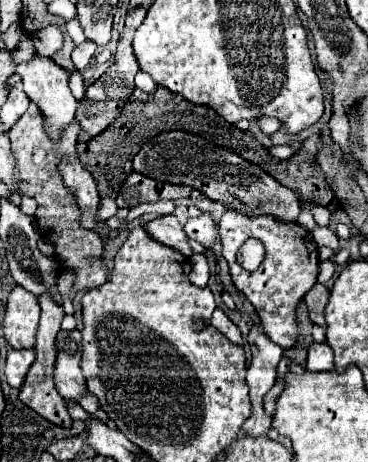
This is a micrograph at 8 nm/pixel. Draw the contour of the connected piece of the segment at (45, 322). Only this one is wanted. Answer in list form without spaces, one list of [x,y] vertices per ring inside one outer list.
[[[44,295],[40,299],[40,307],[42,307],[42,315],[40,315],[40,327],[38,327],[36,335],[36,343],[34,351],[36,351],[36,361],[32,363],[26,381],[20,389],[20,401],[24,405],[28,405],[30,409],[34,409],[38,415],[42,415],[44,419],[48,419],[54,425],[60,425],[64,429],[72,427],[72,419],[70,413],[66,409],[66,403],[62,399],[62,395],[58,393],[56,385],[54,385],[54,361],[56,361],[56,335],[60,331],[60,323],[64,317],[64,311],[60,305],[56,305],[48,295]]]

